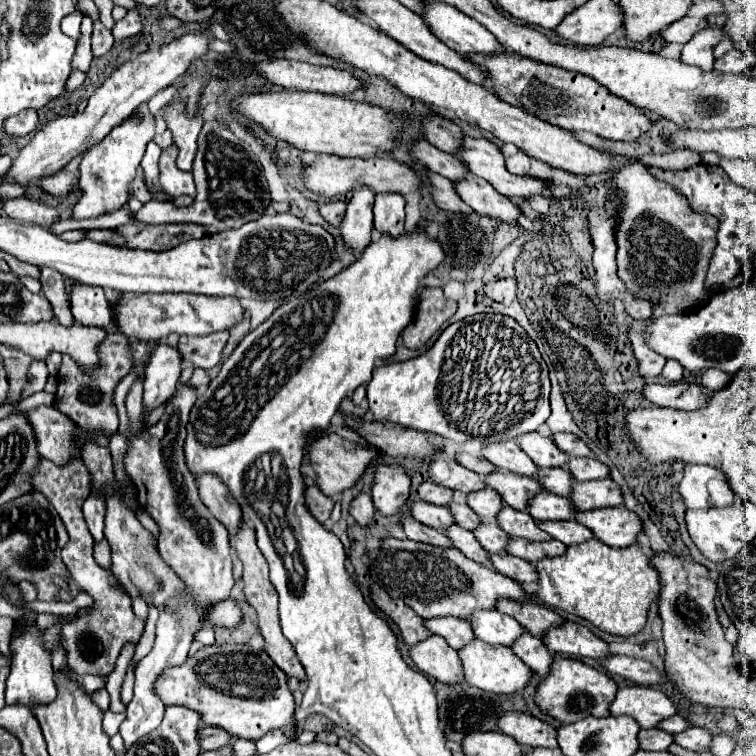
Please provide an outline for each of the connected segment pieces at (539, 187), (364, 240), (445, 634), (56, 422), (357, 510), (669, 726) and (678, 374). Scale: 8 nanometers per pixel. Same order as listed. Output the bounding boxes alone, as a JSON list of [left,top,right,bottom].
[[458,138,550,200],[340,186,376,250],[426,616,474,650],[26,406,110,466],[350,494,376,526],[660,714,692,734],[662,360,684,382]]

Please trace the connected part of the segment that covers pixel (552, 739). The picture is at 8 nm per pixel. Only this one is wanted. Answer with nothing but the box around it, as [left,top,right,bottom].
[500,712,558,748]

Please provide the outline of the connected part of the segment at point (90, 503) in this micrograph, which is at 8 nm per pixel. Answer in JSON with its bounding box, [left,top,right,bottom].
[82,492,106,542]

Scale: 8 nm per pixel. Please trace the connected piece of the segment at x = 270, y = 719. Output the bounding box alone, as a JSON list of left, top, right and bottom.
[156,644,298,742]

